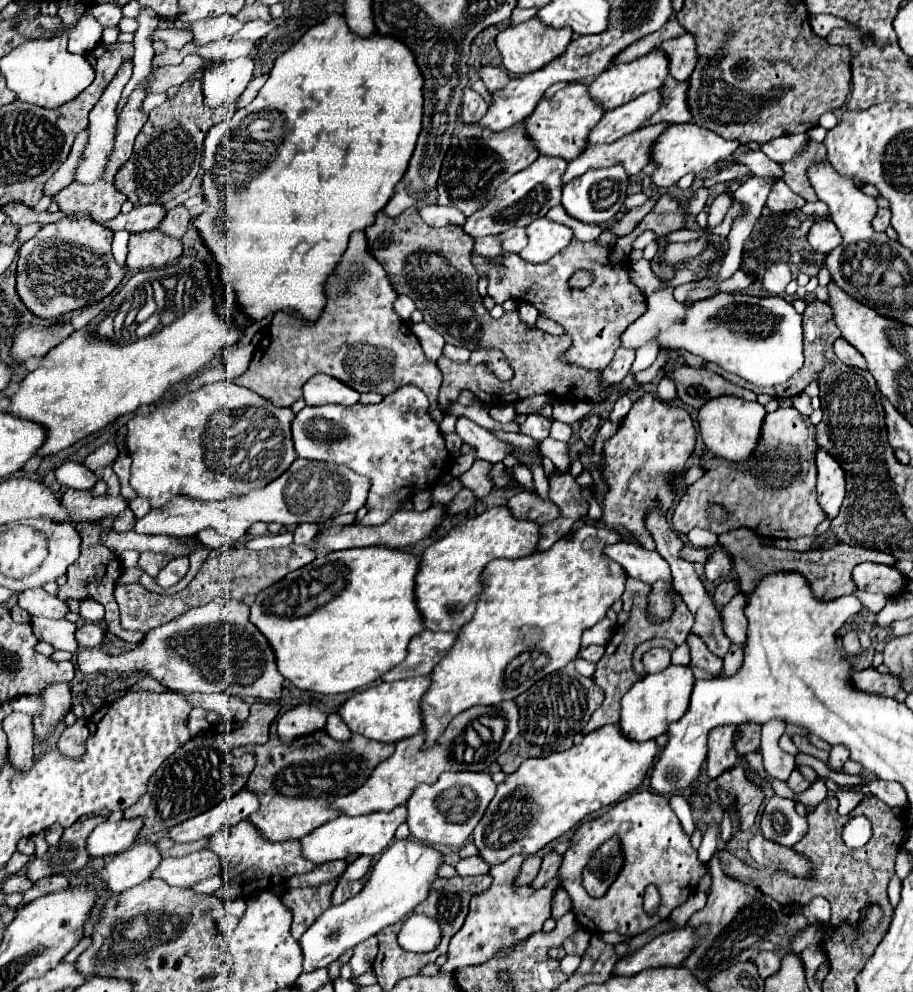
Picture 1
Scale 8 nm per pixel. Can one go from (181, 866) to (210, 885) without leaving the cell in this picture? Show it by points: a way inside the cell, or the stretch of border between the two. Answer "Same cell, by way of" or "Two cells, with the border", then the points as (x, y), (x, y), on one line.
Two cells, with the border (192, 888), (197, 883), (203, 881), (204, 879), (214, 877), (217, 875), (224, 875)

